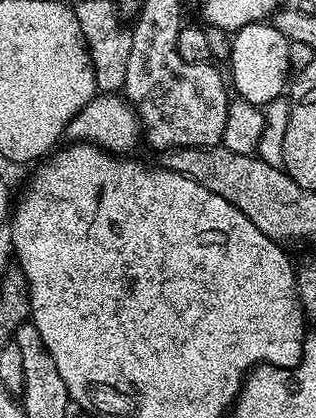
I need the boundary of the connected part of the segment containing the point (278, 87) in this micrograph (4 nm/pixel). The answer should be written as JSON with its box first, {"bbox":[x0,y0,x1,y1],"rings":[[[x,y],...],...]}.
{"bbox":[230,22,290,107],"rings":[[[265,22],[246,25],[233,35],[230,52],[232,76],[230,80],[241,99],[255,106],[265,107],[273,99],[281,97],[290,78],[288,48],[290,42],[273,24]]]}

